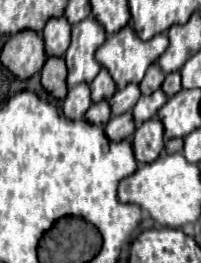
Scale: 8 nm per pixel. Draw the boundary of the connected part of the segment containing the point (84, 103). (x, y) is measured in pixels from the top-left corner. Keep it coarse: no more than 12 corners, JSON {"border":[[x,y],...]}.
{"border":[[80,83],[68,91],[62,111],[68,119],[84,119],[92,105],[90,87]]}

